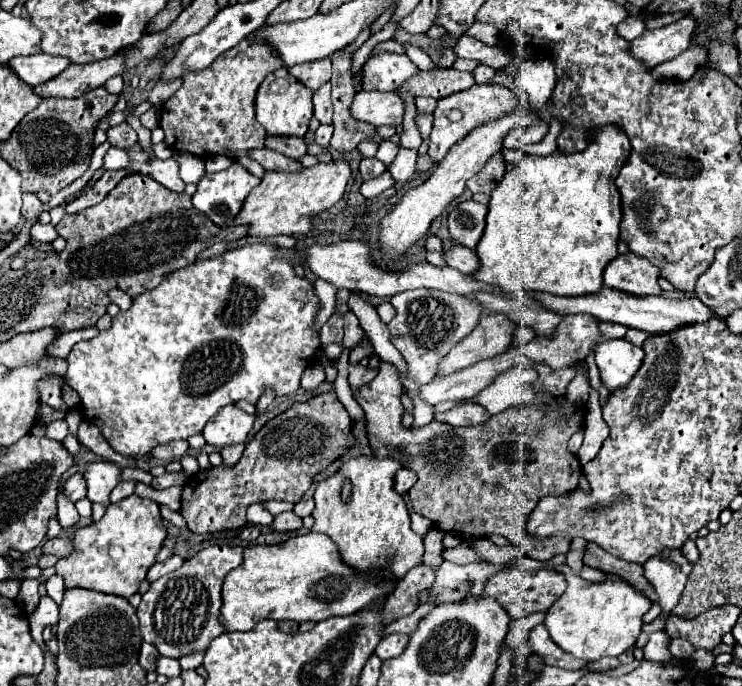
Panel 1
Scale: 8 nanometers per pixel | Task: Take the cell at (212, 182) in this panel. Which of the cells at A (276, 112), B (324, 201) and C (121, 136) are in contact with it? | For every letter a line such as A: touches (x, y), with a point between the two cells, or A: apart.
A: apart
B: touches (245, 200)
C: apart

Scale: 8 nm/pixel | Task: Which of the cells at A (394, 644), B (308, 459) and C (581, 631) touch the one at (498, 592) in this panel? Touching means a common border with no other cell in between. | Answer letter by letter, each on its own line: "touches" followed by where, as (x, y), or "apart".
A: apart
B: apart
C: touches (565, 588)

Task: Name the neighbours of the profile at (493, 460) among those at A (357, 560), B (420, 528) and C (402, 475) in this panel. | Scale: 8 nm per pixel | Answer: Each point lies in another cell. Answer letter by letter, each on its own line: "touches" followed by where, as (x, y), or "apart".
A: touches (381, 457)
B: touches (425, 517)
C: touches (416, 476)

